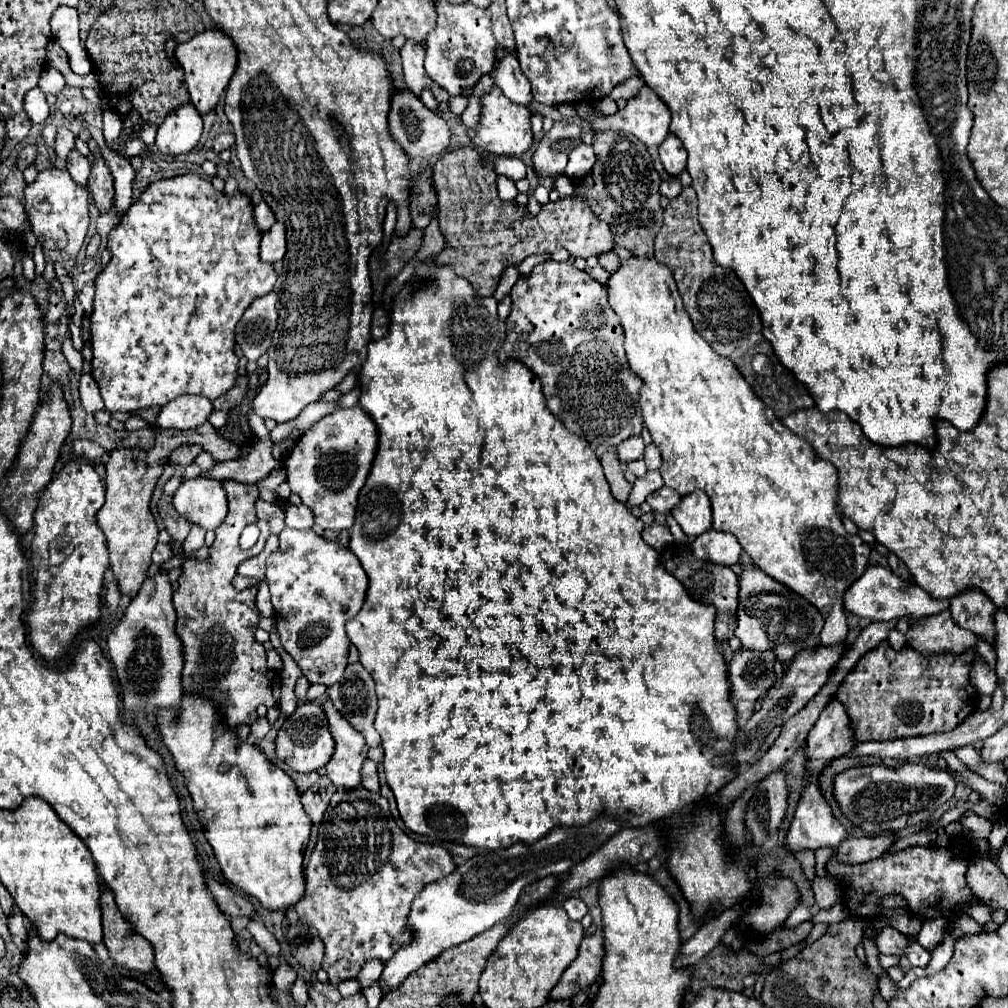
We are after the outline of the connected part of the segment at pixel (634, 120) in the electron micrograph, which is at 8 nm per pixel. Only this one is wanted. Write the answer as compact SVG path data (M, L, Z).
M646 85L640 89L640 93L638 93L636 97L628 99L628 105L626 105L624 109L620 109L616 115L608 115L606 119L596 117L596 115L592 113L592 109L590 109L588 103L580 103L580 105L576 105L576 113L578 113L580 119L588 121L590 127L592 127L594 131L612 129L612 131L620 131L620 133L630 133L630 135L638 137L646 147L652 147L652 145L658 147L658 145L668 137L670 111L668 111L668 107L664 105L664 101L662 101L656 93L652 93L652 89L646 87Z

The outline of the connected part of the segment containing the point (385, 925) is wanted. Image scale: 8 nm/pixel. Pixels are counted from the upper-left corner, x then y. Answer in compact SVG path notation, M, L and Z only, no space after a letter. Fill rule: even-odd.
M364 787L336 791L328 807L328 817L334 821L320 823L318 841L304 869L306 893L294 905L294 909L304 923L318 929L320 939L326 947L322 969L328 973L330 983L338 985L344 979L356 977L366 961L388 961L402 945L408 945L410 933L406 931L406 917L414 895L420 893L424 885L450 875L456 867L444 847L416 843L414 839L410 839L390 815L388 801L378 793L366 791Z

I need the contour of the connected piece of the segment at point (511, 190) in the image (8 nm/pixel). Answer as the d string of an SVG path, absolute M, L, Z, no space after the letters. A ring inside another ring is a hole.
M498 177L496 185L498 185L498 197L500 197L502 201L514 201L514 197L518 195L516 185L514 185L508 177Z

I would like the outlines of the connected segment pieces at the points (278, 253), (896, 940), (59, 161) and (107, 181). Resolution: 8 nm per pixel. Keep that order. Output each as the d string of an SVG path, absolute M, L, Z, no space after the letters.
M274 223L268 233L262 235L262 245L260 245L260 259L268 263L276 263L284 257L286 253L286 233L284 225Z
M882 929L876 937L876 945L880 949L882 955L898 955L902 957L904 955L904 945L908 945L908 941L904 941L904 935L898 933L896 929Z
M58 127L56 133L56 143L54 143L55 156L52 158L52 163L55 168L65 168L67 157L74 147L74 135L70 129L66 127Z
M100 149L94 151L92 173L90 173L86 185L92 191L92 199L94 199L94 205L98 207L98 211L100 213L110 211L112 197L114 197L114 177L112 177L112 171L110 171L106 159L102 157Z

